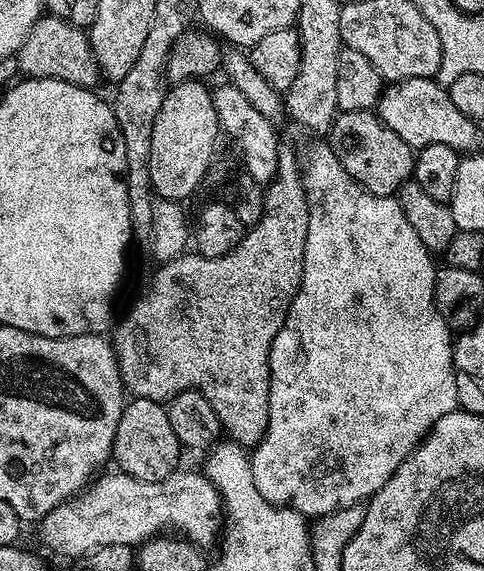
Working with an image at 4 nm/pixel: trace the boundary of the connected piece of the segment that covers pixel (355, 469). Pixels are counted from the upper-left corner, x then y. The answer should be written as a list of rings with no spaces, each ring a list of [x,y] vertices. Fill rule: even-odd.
[[[321,143],[308,149],[308,158],[302,161],[302,180],[308,204],[308,230],[306,231],[306,251],[304,252],[304,270],[298,291],[288,308],[286,319],[274,335],[274,343],[268,356],[270,371],[270,415],[262,439],[251,450],[254,487],[266,499],[275,505],[285,505],[298,511],[306,519],[328,516],[342,508],[367,502],[398,471],[403,461],[416,450],[416,446],[431,433],[434,423],[442,415],[452,413],[458,408],[458,387],[456,386],[456,368],[452,362],[454,333],[447,317],[442,316],[434,303],[437,262],[432,262],[433,254],[418,239],[418,231],[410,227],[406,220],[406,211],[402,211],[395,196],[379,197],[362,188],[348,174],[346,167],[338,163],[331,145]]]

